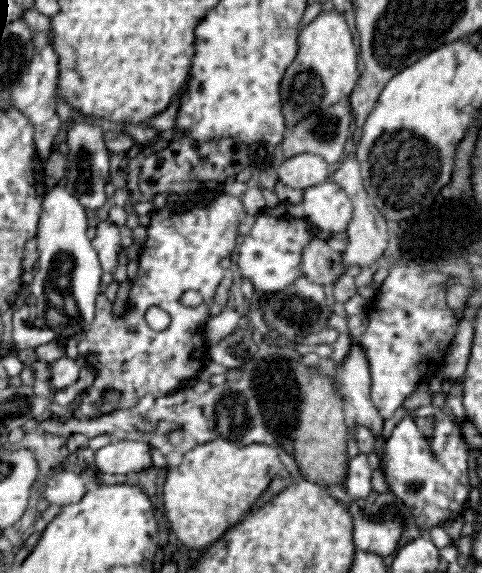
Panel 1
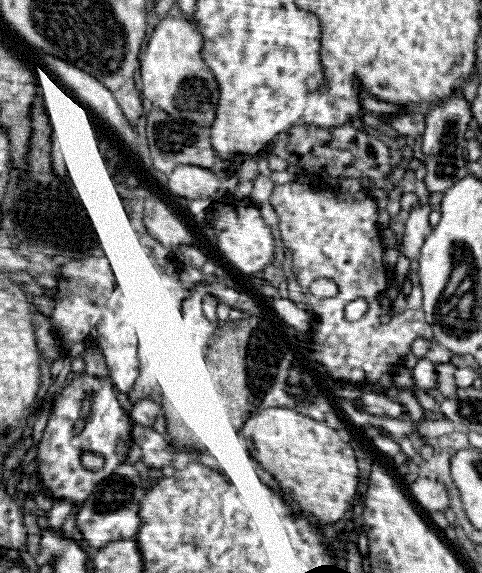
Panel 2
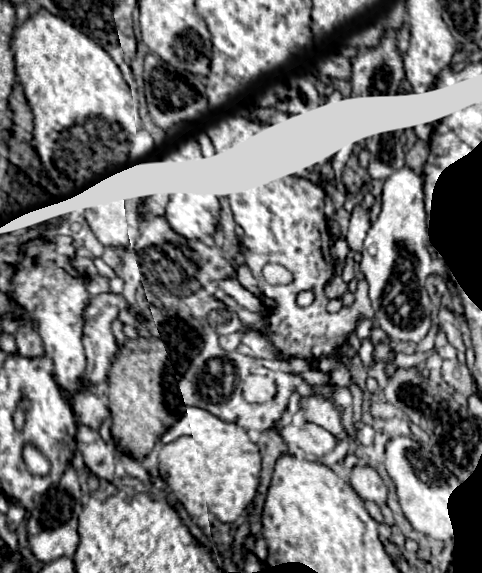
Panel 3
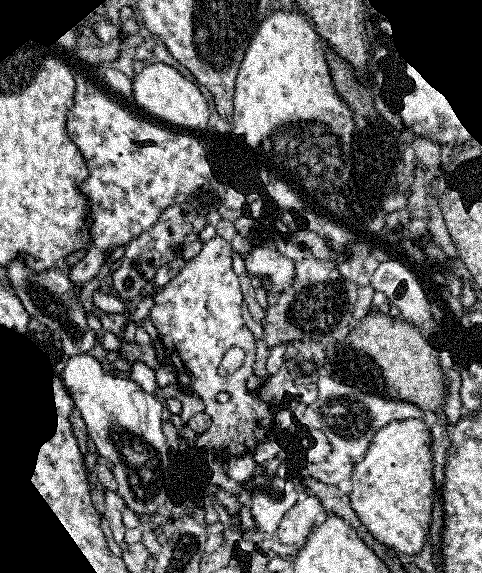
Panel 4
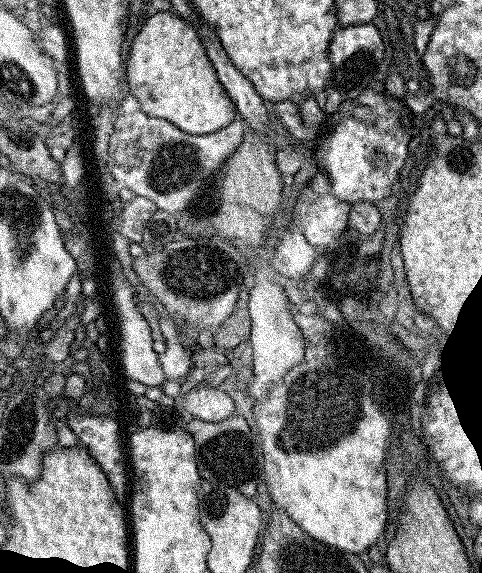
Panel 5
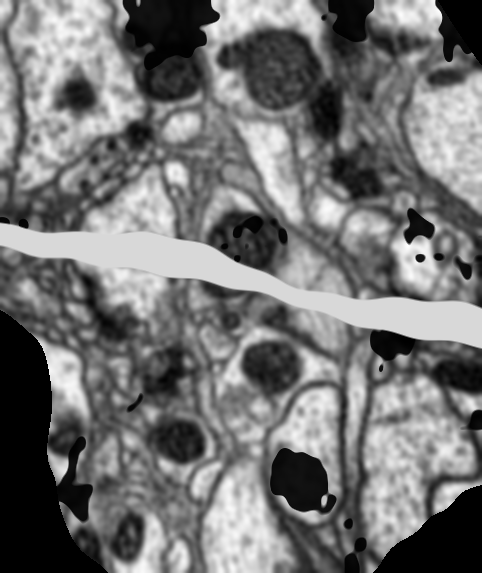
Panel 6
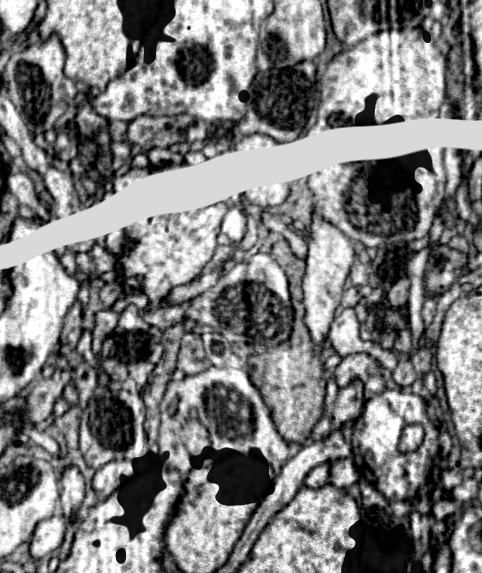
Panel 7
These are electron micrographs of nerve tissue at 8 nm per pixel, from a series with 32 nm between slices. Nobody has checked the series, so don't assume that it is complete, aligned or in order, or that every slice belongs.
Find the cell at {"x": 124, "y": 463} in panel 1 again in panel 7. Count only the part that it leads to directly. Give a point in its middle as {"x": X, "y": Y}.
{"x": 107, "y": 479}

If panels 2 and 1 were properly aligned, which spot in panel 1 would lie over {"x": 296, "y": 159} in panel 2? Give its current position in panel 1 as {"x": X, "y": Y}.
{"x": 227, "y": 171}

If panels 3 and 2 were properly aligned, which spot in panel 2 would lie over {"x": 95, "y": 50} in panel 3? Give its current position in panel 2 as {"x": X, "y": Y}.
{"x": 89, "y": 81}

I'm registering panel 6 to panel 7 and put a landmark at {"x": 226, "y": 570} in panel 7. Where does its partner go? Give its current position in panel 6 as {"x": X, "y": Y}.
{"x": 350, "y": 499}

